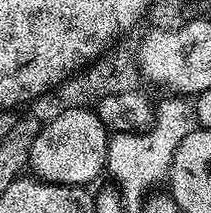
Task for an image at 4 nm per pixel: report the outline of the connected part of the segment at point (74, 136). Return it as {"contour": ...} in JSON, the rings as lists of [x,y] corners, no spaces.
{"contour":[[[68,109],[66,113],[59,114],[54,121],[50,121],[40,132],[33,134],[30,145],[30,157],[28,167],[31,174],[41,183],[57,183],[58,185],[70,185],[71,187],[88,187],[92,185],[99,175],[105,174],[108,165],[108,128],[102,125],[102,121],[96,115],[95,110]]]}

